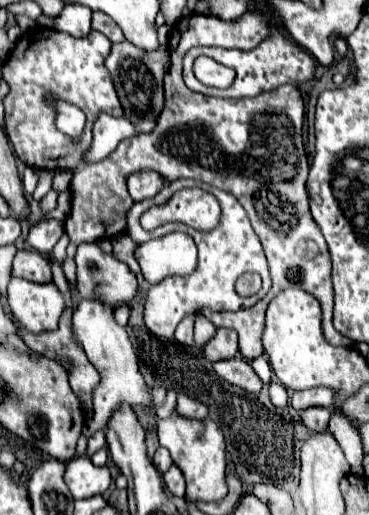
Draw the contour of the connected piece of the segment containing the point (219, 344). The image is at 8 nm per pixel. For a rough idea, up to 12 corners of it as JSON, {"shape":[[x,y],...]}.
{"shape":[[219,328],[201,346],[209,362],[239,354],[235,332]]}

